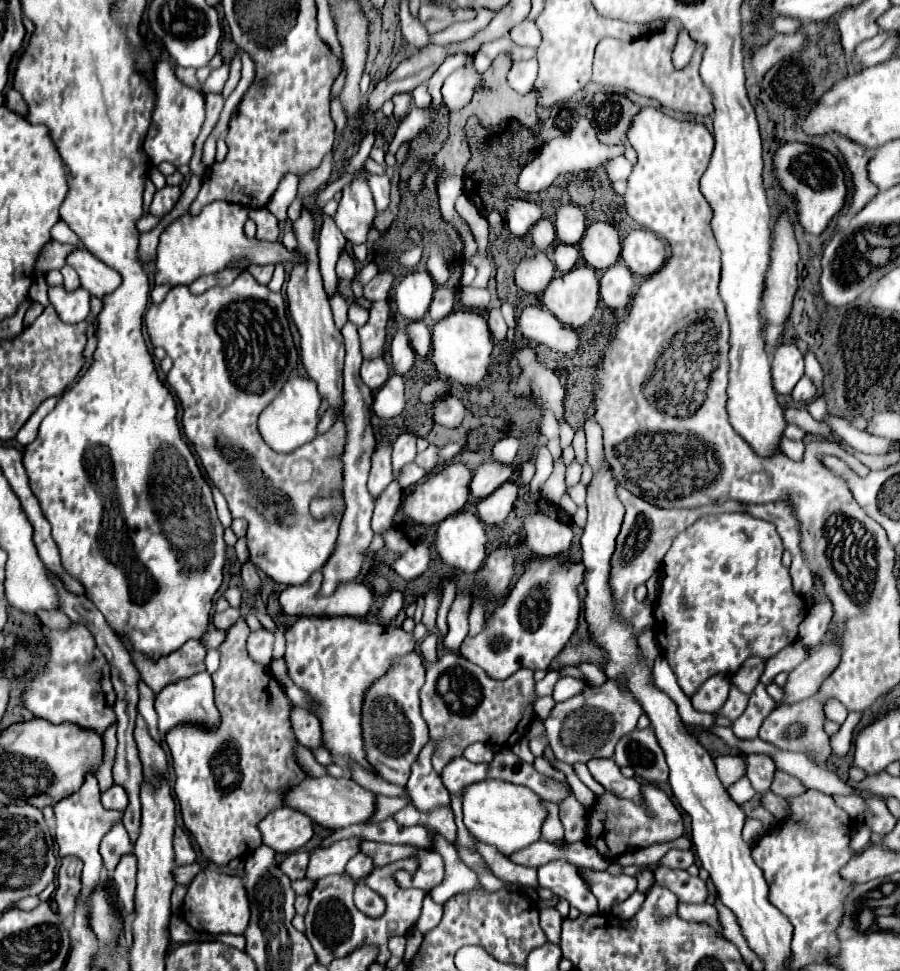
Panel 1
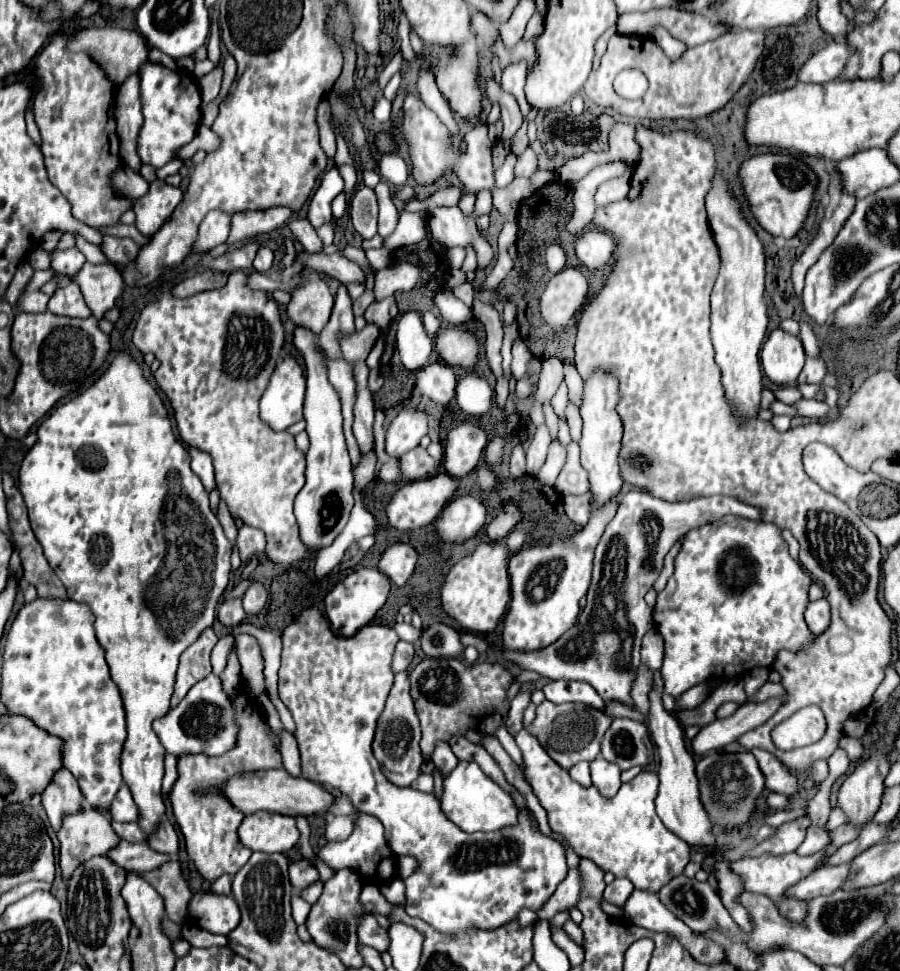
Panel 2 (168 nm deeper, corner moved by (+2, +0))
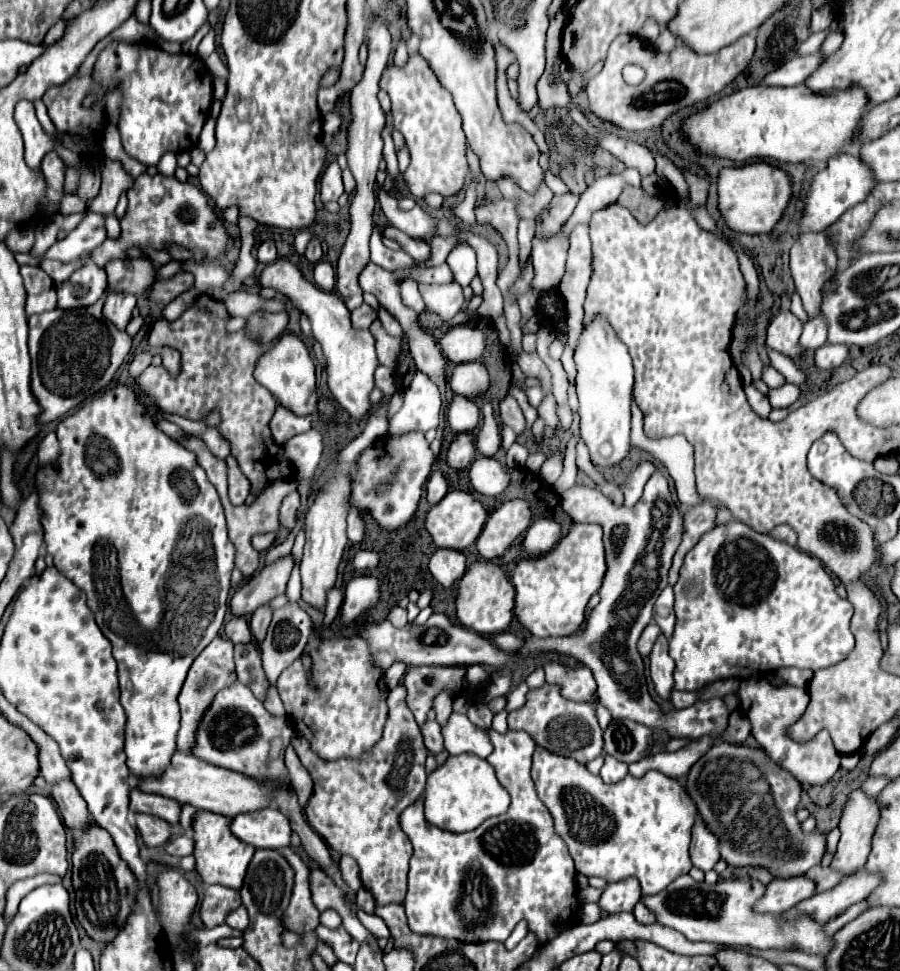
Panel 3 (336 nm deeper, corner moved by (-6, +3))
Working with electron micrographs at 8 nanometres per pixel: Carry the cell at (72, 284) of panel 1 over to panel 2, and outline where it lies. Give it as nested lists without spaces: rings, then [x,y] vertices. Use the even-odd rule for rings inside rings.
[[[74,246],[74,248],[68,248],[68,250],[54,250],[50,254],[52,262],[50,266],[60,272],[60,274],[66,274],[66,276],[74,276],[86,262],[84,254]]]

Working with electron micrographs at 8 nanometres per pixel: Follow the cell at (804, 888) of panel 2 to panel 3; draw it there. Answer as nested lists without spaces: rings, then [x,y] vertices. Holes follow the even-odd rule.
[[[806,875],[774,879],[770,885],[766,885],[766,893],[756,903],[756,911],[784,913],[786,909],[792,909],[794,905],[798,905],[798,901],[804,901],[814,893],[814,881],[810,881]]]

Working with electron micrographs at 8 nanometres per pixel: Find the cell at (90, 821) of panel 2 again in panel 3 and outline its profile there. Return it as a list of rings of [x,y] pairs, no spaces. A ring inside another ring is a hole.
[[[62,781],[62,783],[54,785],[52,799],[58,803],[60,815],[70,829],[82,833],[92,825],[90,811],[86,809],[86,801],[82,801],[82,795],[78,793],[78,789],[72,781]]]

